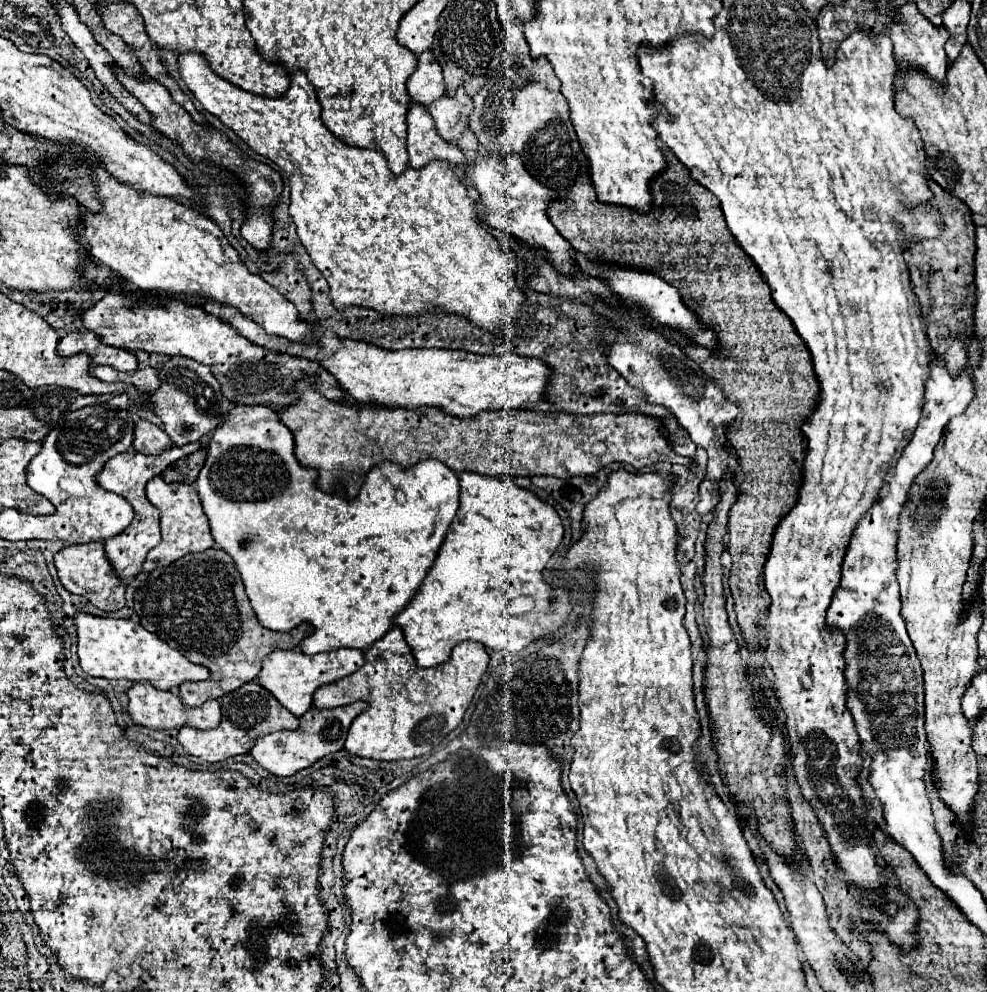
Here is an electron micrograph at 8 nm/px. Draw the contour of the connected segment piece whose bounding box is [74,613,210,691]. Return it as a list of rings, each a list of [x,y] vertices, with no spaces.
[[[76,613],[74,625],[78,635],[78,661],[84,673],[90,677],[128,679],[134,683],[148,681],[162,691],[170,691],[186,681],[206,681],[210,677],[202,665],[186,661],[180,651],[174,651],[160,637],[148,633],[140,623],[134,623],[132,619],[110,619]]]

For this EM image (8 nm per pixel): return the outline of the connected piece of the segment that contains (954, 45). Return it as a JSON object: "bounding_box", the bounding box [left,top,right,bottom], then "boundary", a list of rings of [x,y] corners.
{"bounding_box":[944,1,970,61],"boundary":[[[968,1],[952,3],[952,9],[948,9],[948,13],[944,13],[944,27],[950,33],[950,39],[946,41],[948,61],[956,61],[962,47],[968,43],[968,35],[966,35],[968,21],[970,21],[970,3]]]}

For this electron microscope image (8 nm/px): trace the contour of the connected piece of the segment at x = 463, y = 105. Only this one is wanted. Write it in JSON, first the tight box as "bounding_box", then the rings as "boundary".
{"bounding_box":[428,89,474,143],"boundary":[[[458,89],[456,97],[446,95],[438,101],[434,101],[428,107],[428,113],[436,121],[438,133],[448,143],[456,143],[460,139],[460,135],[464,133],[464,129],[468,127],[468,115],[470,115],[472,107],[474,107],[472,97],[464,89]]]}

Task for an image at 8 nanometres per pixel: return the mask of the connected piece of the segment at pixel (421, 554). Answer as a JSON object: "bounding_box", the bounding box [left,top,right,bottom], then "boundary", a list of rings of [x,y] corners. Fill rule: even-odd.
{"bounding_box":[196,405,460,655],"boundary":[[[238,405],[228,413],[226,421],[214,431],[214,435],[208,443],[206,463],[196,479],[196,491],[202,501],[202,509],[210,521],[210,533],[212,533],[214,541],[218,543],[218,547],[224,549],[234,559],[236,569],[244,581],[246,595],[250,599],[250,605],[252,605],[260,625],[266,629],[272,629],[272,631],[290,631],[290,629],[298,627],[300,623],[310,623],[314,627],[314,633],[300,643],[300,651],[306,655],[334,651],[340,647],[366,651],[372,643],[376,643],[380,637],[386,635],[386,631],[392,627],[394,615],[408,605],[412,595],[416,595],[416,591],[422,583],[422,577],[426,577],[426,573],[430,571],[430,567],[436,559],[440,543],[442,543],[448,527],[458,511],[458,493],[460,493],[458,487],[460,485],[458,485],[454,471],[436,459],[420,461],[408,469],[398,467],[396,463],[384,461],[380,465],[374,465],[368,471],[364,485],[354,499],[348,501],[346,497],[342,499],[340,495],[326,495],[320,489],[316,489],[316,475],[312,473],[312,469],[304,469],[298,465],[298,461],[294,457],[294,439],[292,439],[290,429],[278,419],[278,413],[274,409],[264,407],[264,405]]]}

